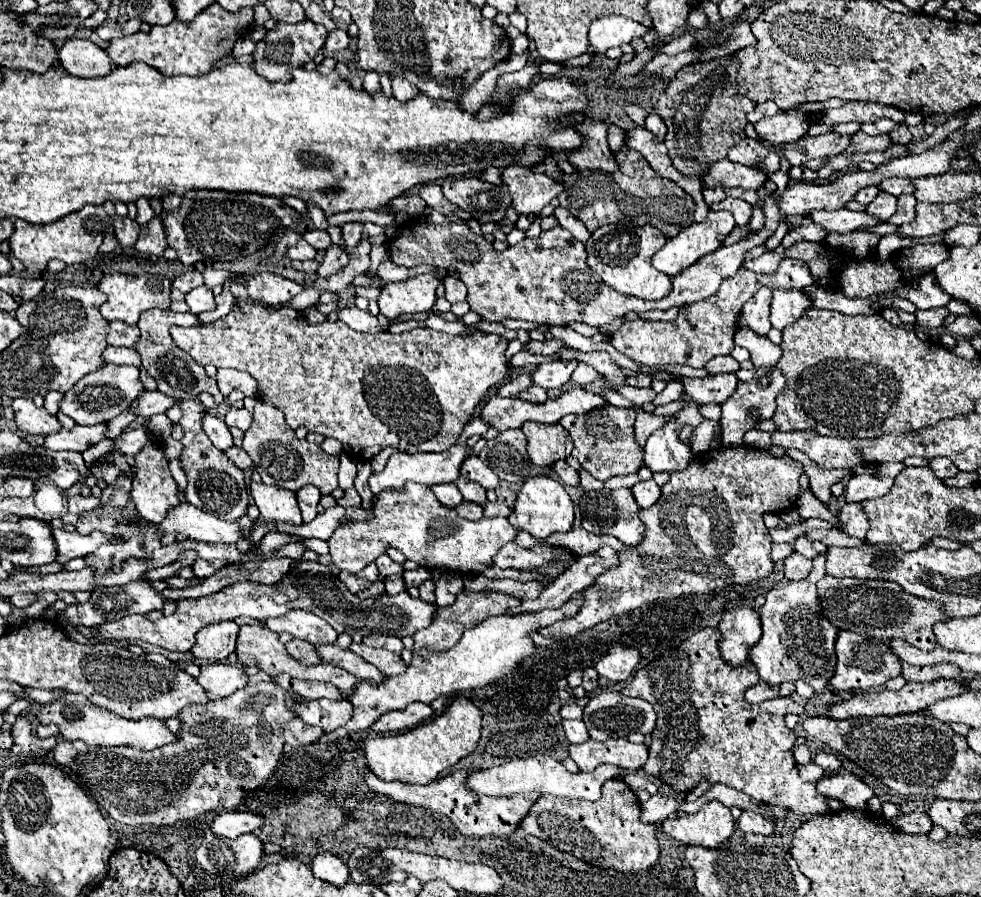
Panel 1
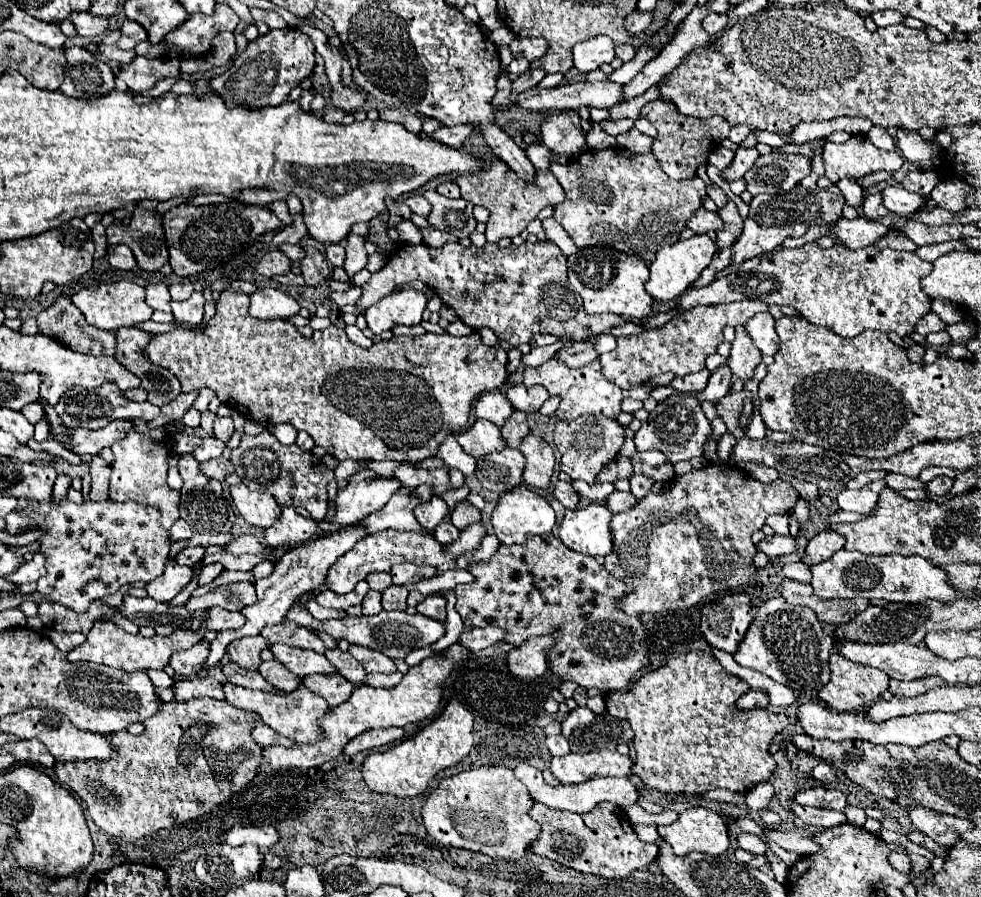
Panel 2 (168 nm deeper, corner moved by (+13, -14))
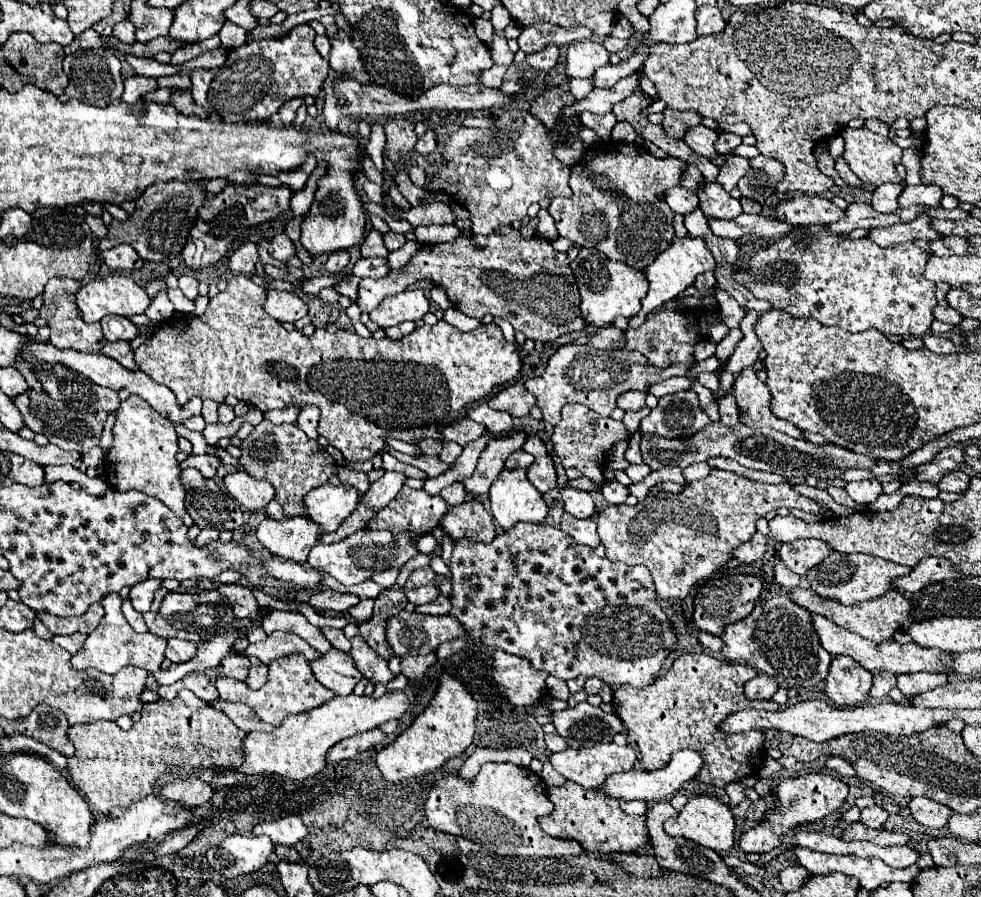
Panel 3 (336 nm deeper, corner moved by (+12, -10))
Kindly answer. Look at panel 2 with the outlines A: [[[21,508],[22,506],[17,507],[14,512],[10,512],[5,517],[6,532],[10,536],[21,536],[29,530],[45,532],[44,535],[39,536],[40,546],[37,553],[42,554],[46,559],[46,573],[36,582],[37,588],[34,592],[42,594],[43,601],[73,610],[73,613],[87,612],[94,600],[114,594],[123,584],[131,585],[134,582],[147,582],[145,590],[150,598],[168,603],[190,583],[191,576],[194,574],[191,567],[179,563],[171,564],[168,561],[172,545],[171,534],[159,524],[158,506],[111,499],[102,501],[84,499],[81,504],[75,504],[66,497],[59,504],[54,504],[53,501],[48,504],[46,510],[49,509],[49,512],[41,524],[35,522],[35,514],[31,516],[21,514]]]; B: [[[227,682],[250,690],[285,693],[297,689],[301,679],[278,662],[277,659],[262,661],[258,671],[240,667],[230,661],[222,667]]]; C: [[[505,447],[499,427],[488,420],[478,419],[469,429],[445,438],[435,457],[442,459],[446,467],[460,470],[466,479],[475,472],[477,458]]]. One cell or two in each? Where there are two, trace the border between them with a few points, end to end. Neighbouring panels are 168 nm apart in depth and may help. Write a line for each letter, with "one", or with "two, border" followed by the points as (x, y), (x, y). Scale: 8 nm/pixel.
A: two, border (168, 561), (163, 572), (148, 583)
B: two, border (258, 670), (258, 673), (265, 680), (280, 691)
C: two, border (454, 435), (458, 444), (476, 459)

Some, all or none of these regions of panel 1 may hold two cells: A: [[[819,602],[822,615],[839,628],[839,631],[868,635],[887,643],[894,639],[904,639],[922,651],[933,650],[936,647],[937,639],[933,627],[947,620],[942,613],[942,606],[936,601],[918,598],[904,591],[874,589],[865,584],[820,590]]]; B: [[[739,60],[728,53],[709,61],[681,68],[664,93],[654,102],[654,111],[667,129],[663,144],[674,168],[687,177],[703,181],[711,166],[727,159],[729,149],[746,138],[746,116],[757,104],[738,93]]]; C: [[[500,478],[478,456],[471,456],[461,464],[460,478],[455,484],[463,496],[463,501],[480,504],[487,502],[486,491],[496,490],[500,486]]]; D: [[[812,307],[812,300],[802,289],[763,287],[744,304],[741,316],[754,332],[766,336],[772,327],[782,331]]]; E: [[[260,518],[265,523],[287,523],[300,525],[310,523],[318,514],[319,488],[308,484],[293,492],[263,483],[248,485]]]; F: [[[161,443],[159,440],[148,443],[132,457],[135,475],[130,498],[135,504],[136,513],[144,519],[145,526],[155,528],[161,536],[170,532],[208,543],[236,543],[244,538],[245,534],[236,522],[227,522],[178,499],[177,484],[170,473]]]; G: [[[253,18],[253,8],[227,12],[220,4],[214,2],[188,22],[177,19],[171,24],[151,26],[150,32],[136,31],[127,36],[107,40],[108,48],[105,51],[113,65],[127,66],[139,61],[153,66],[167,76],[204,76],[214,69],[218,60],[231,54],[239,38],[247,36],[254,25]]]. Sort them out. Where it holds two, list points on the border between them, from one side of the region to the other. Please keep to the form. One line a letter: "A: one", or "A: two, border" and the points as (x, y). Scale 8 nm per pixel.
A: one
B: one
C: two, border (461, 475), (467, 479), (475, 480), (486, 490)
D: two, border (773, 290), (768, 314), (769, 322), (772, 326)
E: two, border (295, 493), (297, 506), (303, 522)
F: two, border (181, 503), (176, 504), (159, 521), (150, 523), (147, 520), (145, 521)
G: one

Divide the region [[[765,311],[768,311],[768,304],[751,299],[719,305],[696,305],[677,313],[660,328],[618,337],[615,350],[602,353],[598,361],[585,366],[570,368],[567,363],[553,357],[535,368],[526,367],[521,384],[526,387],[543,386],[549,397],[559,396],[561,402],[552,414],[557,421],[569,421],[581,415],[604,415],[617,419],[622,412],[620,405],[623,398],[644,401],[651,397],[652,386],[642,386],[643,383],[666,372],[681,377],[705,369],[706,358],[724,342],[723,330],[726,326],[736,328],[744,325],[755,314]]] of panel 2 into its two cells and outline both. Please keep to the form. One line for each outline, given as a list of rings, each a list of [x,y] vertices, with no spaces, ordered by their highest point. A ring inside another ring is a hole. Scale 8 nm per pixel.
[[[743,299],[727,304],[719,305],[696,305],[690,310],[684,310],[673,316],[669,322],[663,324],[660,328],[645,329],[642,334],[621,336],[616,339],[617,348],[605,354],[601,354],[598,362],[602,365],[604,378],[620,386],[624,390],[631,387],[641,386],[648,380],[653,380],[666,372],[675,374],[676,377],[686,376],[705,369],[706,358],[717,351],[717,346],[724,342],[723,330],[726,326],[736,328],[744,325],[755,314],[768,311],[768,304],[758,300]]]
[[[553,357],[544,364],[534,367],[526,367],[523,371],[521,384],[526,387],[534,385],[543,386],[547,390],[549,397],[559,396],[561,402],[552,416],[557,421],[569,421],[579,418],[581,415],[604,415],[608,418],[617,419],[621,414],[621,402],[623,398],[633,398],[634,400],[644,401],[651,397],[652,386],[636,386],[624,390],[616,386],[613,382],[604,378],[602,365],[598,361],[590,362],[585,366],[570,368],[567,363]]]

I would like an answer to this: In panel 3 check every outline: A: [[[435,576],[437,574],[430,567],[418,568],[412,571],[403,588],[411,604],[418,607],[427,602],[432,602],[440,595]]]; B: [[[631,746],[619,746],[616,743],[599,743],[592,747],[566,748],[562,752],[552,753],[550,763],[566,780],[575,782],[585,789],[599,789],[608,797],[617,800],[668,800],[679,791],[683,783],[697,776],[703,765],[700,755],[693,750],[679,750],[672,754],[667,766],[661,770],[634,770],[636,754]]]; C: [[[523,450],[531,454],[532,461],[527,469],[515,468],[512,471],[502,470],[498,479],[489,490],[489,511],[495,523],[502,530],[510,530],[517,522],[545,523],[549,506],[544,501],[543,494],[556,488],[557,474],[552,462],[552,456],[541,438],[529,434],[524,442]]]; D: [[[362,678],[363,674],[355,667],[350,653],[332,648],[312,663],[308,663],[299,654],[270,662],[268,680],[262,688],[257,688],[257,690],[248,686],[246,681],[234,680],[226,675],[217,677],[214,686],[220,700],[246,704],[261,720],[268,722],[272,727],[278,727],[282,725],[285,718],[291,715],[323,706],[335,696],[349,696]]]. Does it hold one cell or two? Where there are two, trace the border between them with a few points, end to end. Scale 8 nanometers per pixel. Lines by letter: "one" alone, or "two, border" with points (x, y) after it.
A: two, border (434, 580), (431, 579), (425, 584), (405, 592)
B: two, border (633, 769), (609, 774), (598, 786), (599, 788)
C: two, border (527, 469), (527, 479), (542, 494)
D: two, border (309, 663), (309, 668), (315, 679), (335, 695)

